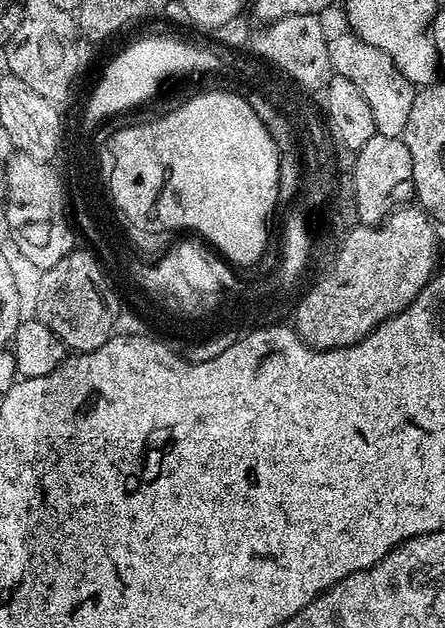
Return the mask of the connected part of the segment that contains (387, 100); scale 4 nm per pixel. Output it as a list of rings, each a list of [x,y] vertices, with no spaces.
[[[354,32],[347,33],[340,34],[337,38],[335,35],[328,43],[333,71],[346,76],[346,80],[354,80],[354,84],[358,84],[358,92],[366,96],[374,112],[377,134],[403,138],[406,120],[410,120],[410,108],[414,108],[417,87],[413,86],[410,80],[406,80],[406,76],[402,76],[394,60],[386,56],[386,52],[374,48],[374,44],[366,44],[366,40],[362,40]]]

